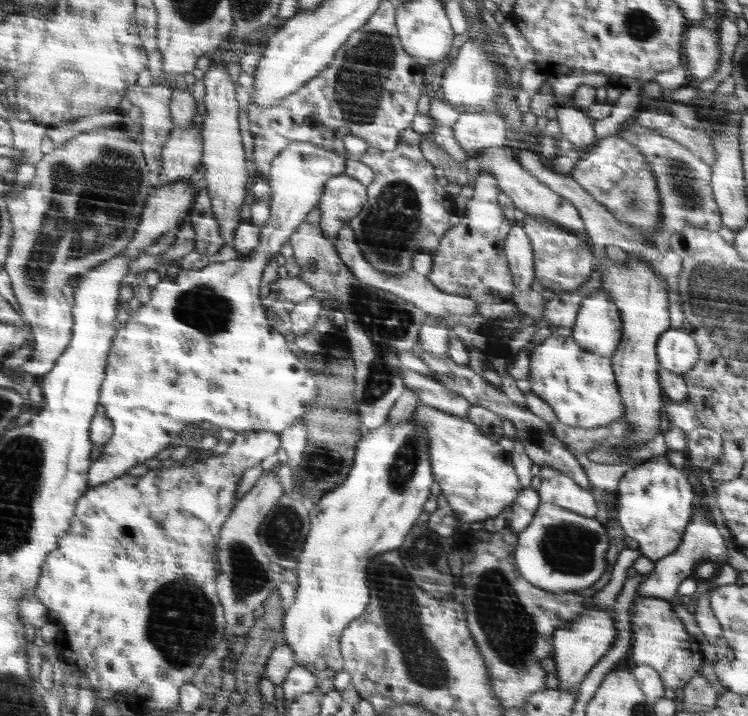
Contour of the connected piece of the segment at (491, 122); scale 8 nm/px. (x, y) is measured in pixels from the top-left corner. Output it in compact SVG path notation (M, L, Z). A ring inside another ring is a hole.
M488 110L462 113L452 130L468 158L482 155L488 148L507 144L506 122L500 115Z

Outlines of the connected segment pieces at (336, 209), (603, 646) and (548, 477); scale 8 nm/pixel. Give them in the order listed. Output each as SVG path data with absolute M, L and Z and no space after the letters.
M344 173L329 178L324 185L324 193L322 193L322 197L320 197L320 201L317 204L320 212L322 212L320 213L318 225L324 232L324 238L334 242L340 229L360 212L360 209L366 202L367 187L359 180L356 180L356 178L352 178Z
M585 607L585 609L574 619L570 625L559 629L553 638L554 661L556 661L556 673L559 679L557 689L572 689L579 687L579 684L585 680L592 668L602 657L614 647L615 641L619 636L619 630L614 625L614 615L608 610L598 609L598 607Z
M540 466L540 478L538 493L543 504L555 505L588 518L595 517L597 506L589 489L550 466Z

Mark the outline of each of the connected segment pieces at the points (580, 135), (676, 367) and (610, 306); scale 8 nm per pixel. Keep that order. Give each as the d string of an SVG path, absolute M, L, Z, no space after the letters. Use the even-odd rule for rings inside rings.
M559 102L556 105L555 121L560 125L560 138L569 140L575 146L580 146L583 151L597 144L592 120L584 112L572 108L574 104L568 104L568 102Z
M670 328L657 342L657 357L661 368L682 375L700 360L701 350L689 331Z
M604 288L590 294L578 310L574 326L571 326L571 337L585 351L604 358L611 358L617 352L624 336L621 311L609 296Z

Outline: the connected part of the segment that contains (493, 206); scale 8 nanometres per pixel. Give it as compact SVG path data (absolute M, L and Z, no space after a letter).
M479 172L472 184L474 194L465 211L458 217L458 225L446 232L441 244L432 254L432 269L428 279L436 288L447 293L466 296L468 299L486 304L510 302L515 290L513 273L505 254L505 241L513 222L506 218L498 196L501 194L496 179L490 172Z

